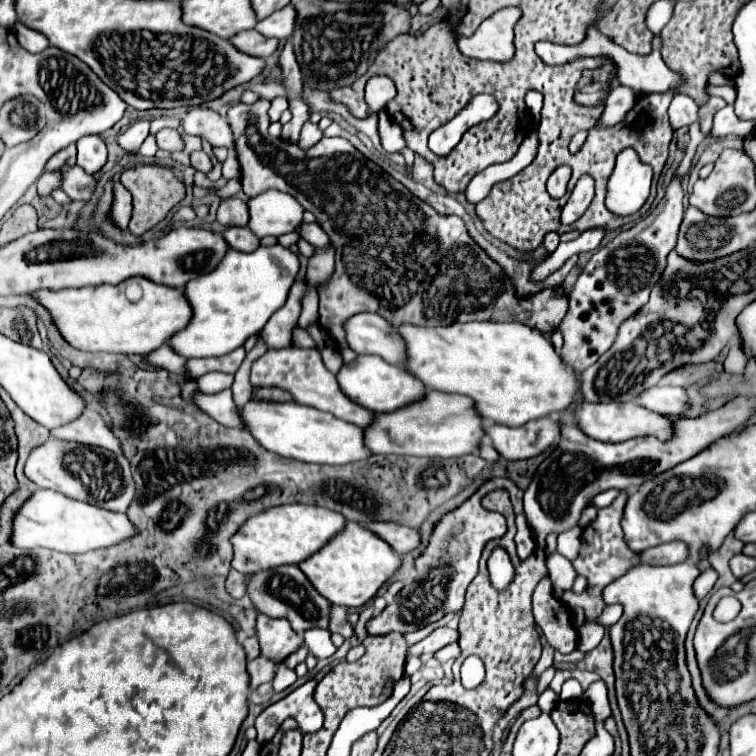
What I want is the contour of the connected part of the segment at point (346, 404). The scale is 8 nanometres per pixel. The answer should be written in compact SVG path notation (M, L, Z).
M289 345L285 349L267 349L267 353L253 361L251 367L251 387L279 387L291 397L307 407L315 407L319 411L327 411L335 415L337 419L343 419L347 423L353 423L357 427L367 427L373 421L373 413L357 407L351 399L345 397L345 393L337 387L337 379L331 371L325 369L321 361L321 353L317 349L301 349L295 345Z

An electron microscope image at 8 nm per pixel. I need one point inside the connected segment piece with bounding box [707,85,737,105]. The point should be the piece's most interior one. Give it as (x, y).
(728, 93)

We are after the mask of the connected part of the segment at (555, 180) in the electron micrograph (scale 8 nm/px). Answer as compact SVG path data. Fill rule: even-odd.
M563 165L555 173L551 173L546 189L552 198L559 199L567 192L568 181L571 179L571 167Z

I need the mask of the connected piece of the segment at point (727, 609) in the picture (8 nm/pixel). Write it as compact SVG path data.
M719 601L717 605L717 621L731 621L739 615L741 603L739 601Z

